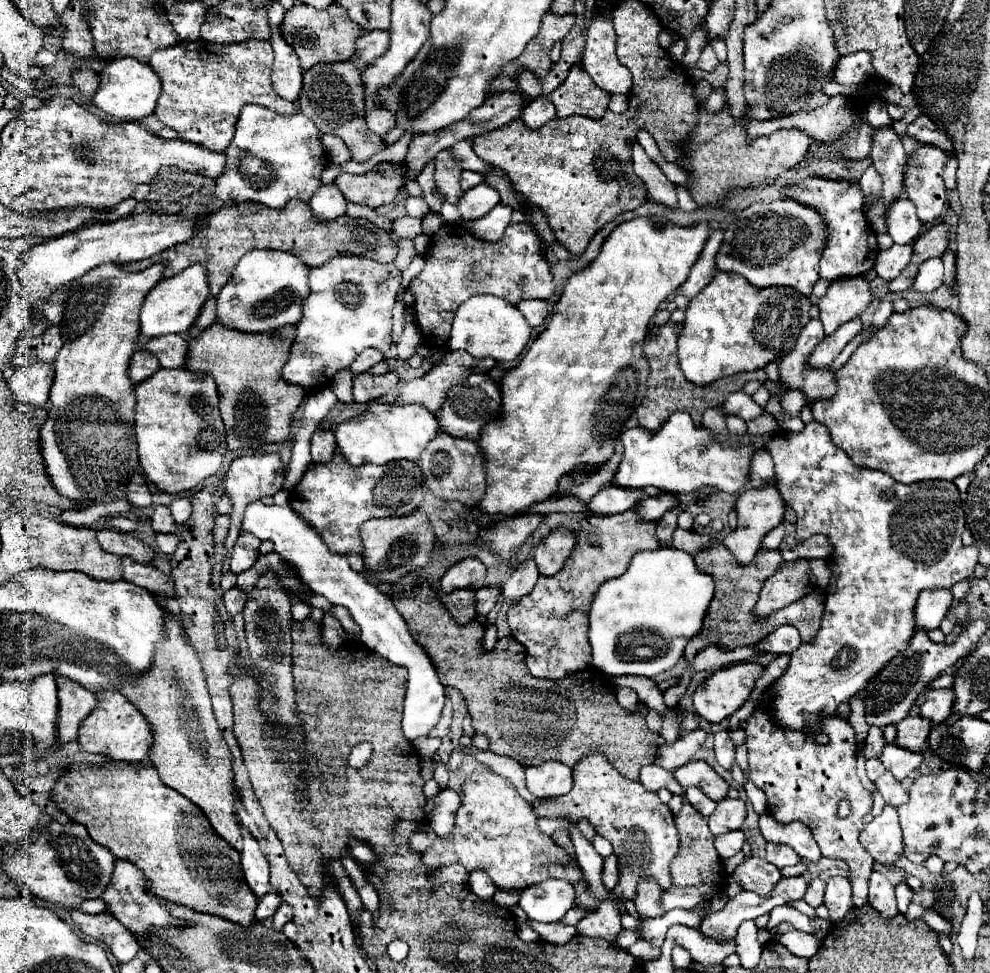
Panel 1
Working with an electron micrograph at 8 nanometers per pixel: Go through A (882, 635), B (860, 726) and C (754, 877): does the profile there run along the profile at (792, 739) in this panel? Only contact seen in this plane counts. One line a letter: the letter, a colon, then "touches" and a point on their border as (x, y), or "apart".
A: touches (789, 729)
B: touches (854, 733)
C: apart

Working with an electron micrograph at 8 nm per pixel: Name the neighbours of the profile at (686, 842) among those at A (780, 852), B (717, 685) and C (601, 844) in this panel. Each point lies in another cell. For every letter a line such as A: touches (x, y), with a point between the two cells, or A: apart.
A: apart
B: apart
C: apart

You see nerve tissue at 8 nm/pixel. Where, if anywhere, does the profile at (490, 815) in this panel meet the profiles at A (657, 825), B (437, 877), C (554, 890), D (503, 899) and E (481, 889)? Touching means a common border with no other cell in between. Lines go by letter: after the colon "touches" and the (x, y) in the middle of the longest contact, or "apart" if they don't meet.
A: touches (533, 812)
B: touches (453, 863)
C: touches (548, 879)
D: touches (509, 889)
E: touches (487, 873)

